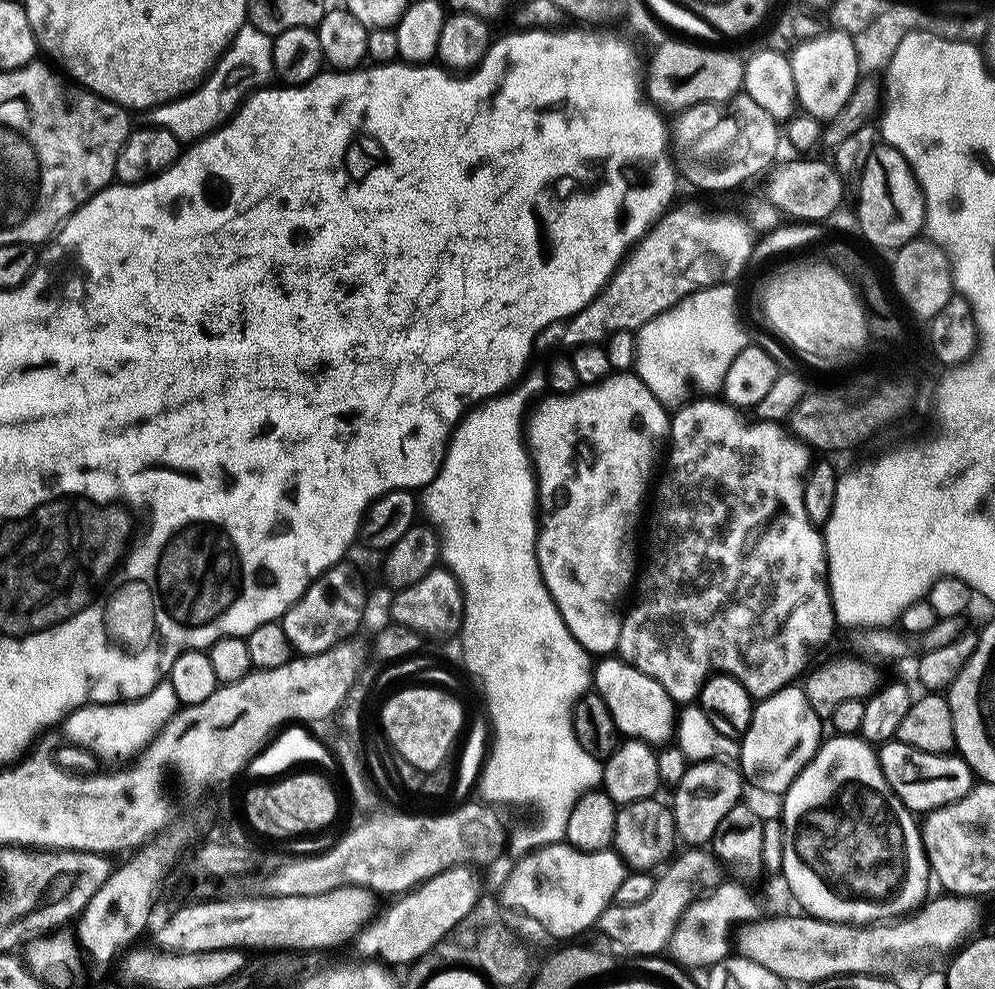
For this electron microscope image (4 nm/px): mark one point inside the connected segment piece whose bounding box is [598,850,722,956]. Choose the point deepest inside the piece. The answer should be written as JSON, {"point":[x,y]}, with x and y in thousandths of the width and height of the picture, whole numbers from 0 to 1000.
{"point":[647,938]}

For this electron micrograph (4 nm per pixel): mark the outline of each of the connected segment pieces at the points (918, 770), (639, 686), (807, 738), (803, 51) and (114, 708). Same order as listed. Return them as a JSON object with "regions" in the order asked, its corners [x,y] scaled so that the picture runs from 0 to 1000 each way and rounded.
{"regions":[[[[897,746],[882,756],[884,778],[898,803],[917,818],[918,822],[933,821],[970,805],[979,795],[979,782],[973,771],[964,762],[946,762],[923,758],[914,752],[908,752],[904,746]]],[[[607,665],[597,675],[597,696],[607,707],[624,745],[667,754],[680,743],[681,716],[657,686],[622,665]]],[[[793,694],[767,705],[757,715],[754,734],[743,749],[742,776],[747,788],[768,801],[791,801],[800,784],[819,766],[824,756],[824,724],[807,695]]],[[[832,30],[816,40],[803,41],[799,47],[801,49],[794,53],[794,60],[803,108],[825,123],[838,120],[843,113],[845,116],[851,110],[852,100],[866,73],[859,55],[857,37],[851,32]]],[[[162,690],[151,698],[151,702],[137,708],[119,712],[85,712],[63,729],[62,737],[72,752],[93,760],[101,768],[129,768],[140,765],[141,761],[157,747],[170,728],[179,719],[175,694]]]]}

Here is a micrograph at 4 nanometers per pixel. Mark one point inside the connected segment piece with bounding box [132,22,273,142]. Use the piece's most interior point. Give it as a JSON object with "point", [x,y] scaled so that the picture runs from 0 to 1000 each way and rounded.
{"point":[248,65]}

